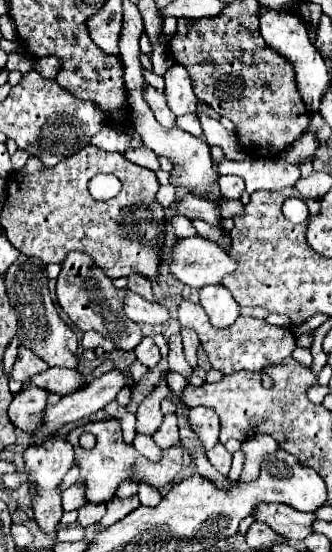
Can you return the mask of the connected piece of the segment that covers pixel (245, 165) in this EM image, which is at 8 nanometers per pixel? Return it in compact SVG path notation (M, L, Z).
M250 156L242 162L224 158L218 162L218 172L242 176L248 194L256 190L284 190L300 180L300 168L276 156Z

